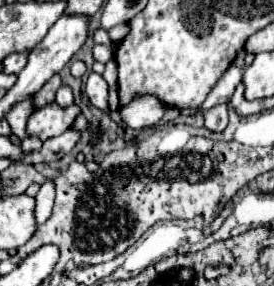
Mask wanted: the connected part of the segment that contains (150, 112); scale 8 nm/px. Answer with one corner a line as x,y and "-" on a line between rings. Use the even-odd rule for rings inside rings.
153,95
135,97
129,105
119,109
127,127
133,127
133,129
155,125
165,115
165,111
167,111
167,107

